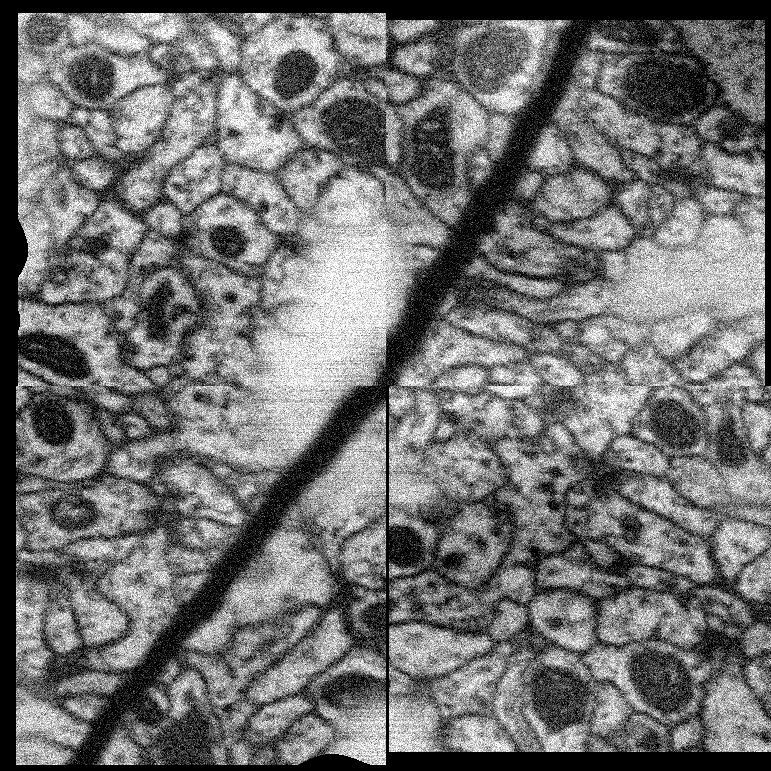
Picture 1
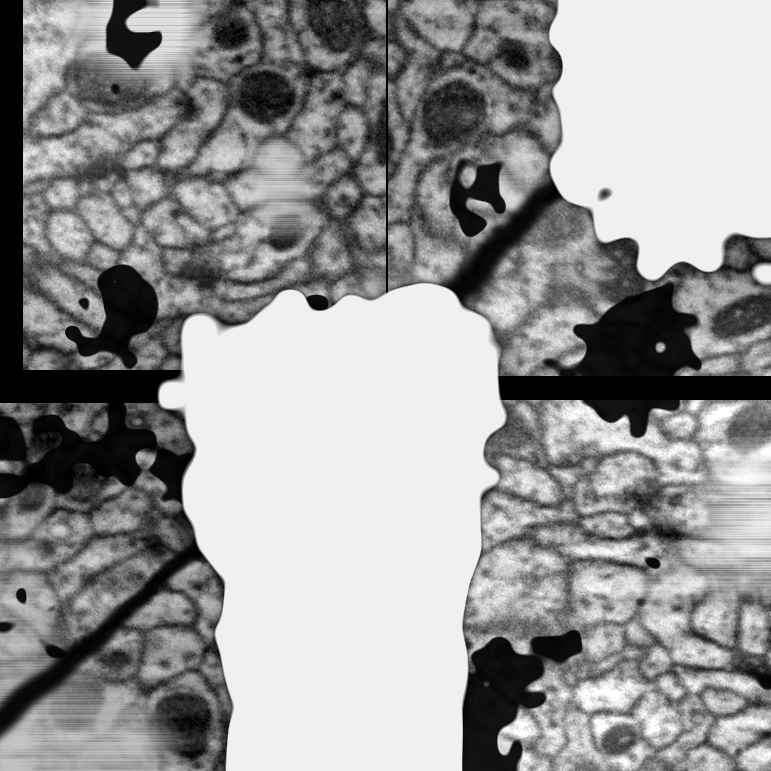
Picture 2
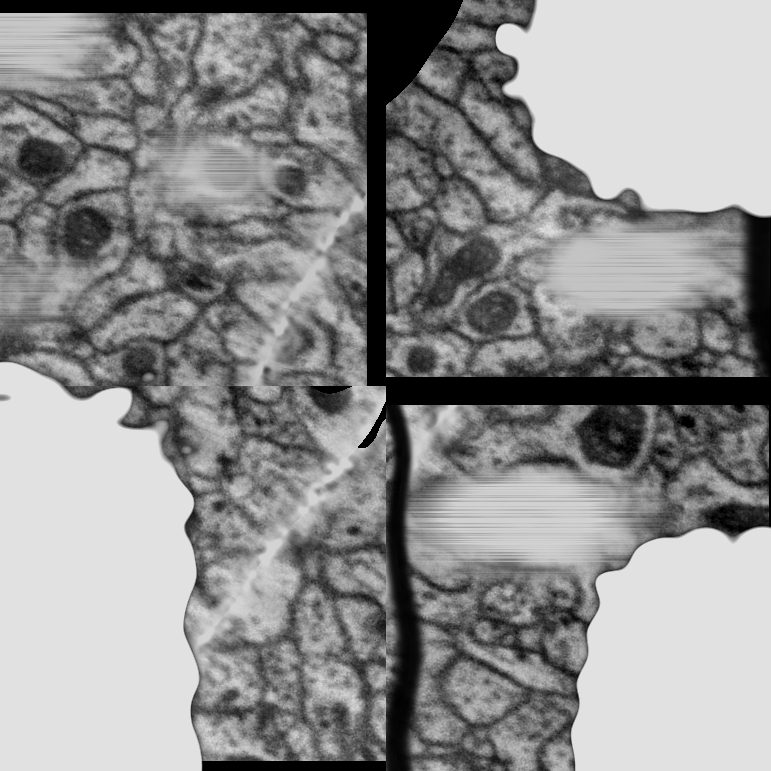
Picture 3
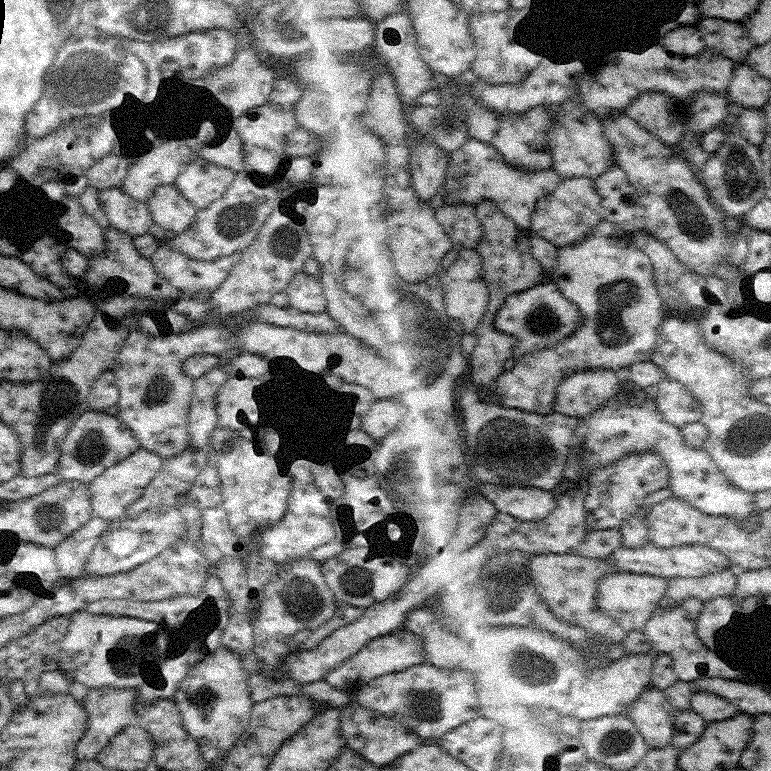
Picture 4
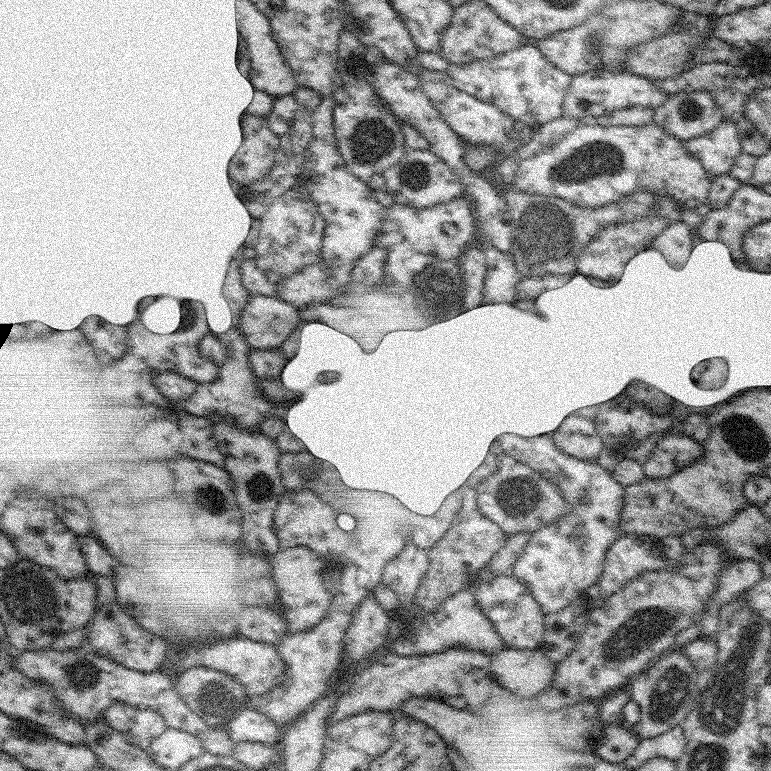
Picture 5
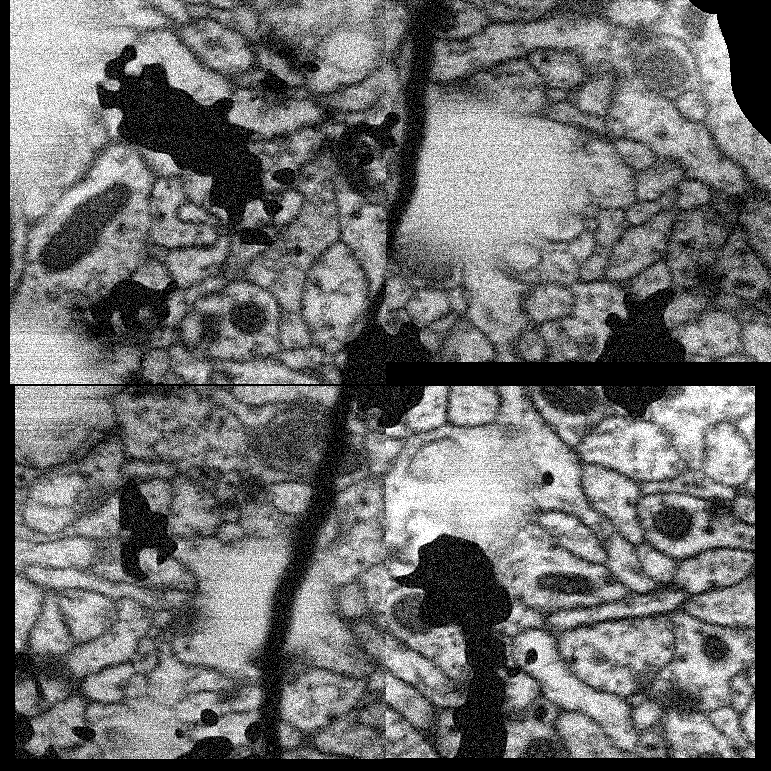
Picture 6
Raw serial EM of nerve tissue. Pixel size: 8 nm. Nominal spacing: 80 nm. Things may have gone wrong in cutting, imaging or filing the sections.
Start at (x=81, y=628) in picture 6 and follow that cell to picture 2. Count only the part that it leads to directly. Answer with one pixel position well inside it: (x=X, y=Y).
(x=714, y=619)

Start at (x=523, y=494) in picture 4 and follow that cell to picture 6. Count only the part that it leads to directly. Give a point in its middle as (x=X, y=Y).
(x=293, y=498)

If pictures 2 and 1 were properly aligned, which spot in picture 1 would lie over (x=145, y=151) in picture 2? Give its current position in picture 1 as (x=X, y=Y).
(x=630, y=161)

